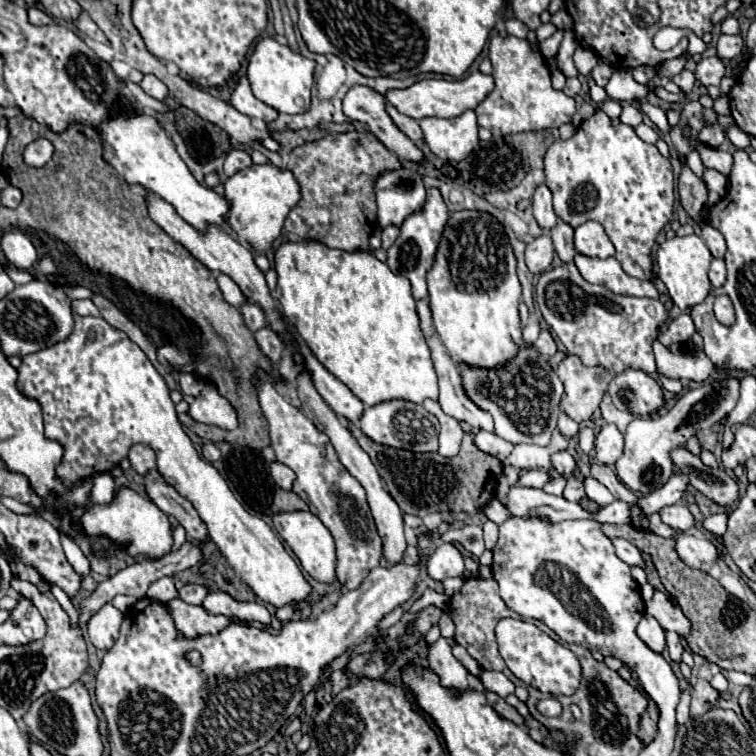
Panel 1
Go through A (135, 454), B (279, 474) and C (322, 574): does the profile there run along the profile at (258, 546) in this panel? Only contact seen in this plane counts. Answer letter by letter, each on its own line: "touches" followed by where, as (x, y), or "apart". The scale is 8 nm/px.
A: touches (150, 447)
B: apart
C: touches (279, 536)

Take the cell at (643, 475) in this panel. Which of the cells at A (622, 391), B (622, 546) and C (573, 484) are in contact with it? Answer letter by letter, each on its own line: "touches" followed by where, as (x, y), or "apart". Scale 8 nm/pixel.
A: touches (643, 417)
B: apart
C: apart

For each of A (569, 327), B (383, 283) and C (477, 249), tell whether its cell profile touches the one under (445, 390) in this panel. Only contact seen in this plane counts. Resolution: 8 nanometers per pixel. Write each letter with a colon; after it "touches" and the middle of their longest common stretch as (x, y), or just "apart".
A: apart
B: touches (428, 349)
C: touches (438, 334)

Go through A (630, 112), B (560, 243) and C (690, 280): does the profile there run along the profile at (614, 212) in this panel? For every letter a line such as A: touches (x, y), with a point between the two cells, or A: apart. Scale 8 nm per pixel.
A: touches (628, 125)
B: touches (567, 223)
C: touches (654, 250)

